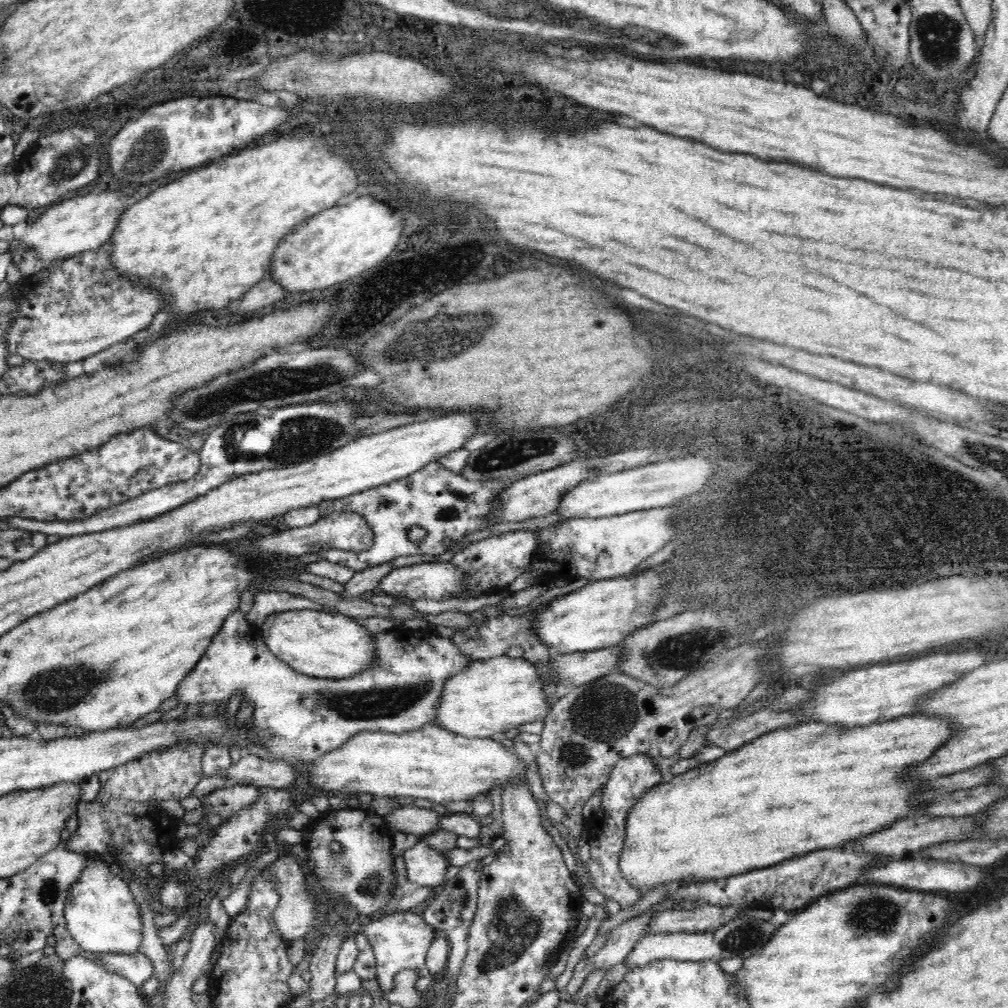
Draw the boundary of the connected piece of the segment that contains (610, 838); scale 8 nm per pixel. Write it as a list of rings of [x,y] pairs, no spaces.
[[[630,756],[622,759],[614,766],[613,772],[608,775],[607,783],[600,789],[602,792],[601,807],[592,812],[585,819],[588,826],[588,843],[590,844],[590,859],[587,870],[593,888],[601,892],[606,898],[616,900],[622,909],[627,909],[638,903],[642,897],[641,892],[634,888],[619,871],[619,858],[625,841],[626,819],[630,807],[649,788],[661,783],[663,776],[653,763],[650,756]]]

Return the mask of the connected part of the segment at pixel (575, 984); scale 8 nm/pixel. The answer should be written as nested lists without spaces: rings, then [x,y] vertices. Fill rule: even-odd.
[[[644,913],[619,924],[610,931],[608,940],[591,958],[583,956],[575,965],[573,975],[565,987],[565,997],[573,999],[591,970],[610,970],[625,960],[633,946],[644,935],[654,913]]]

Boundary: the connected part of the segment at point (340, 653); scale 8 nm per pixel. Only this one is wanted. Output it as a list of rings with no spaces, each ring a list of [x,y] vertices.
[[[287,610],[269,614],[257,629],[262,641],[282,663],[306,676],[339,679],[354,676],[370,668],[376,660],[374,635],[358,624],[358,620],[342,613],[319,610]]]

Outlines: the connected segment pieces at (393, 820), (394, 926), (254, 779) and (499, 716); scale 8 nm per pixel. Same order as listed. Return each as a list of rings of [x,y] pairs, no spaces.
[[[415,805],[394,807],[383,817],[393,834],[404,832],[417,836],[437,830],[439,821],[439,815],[434,809],[420,808]]]
[[[398,910],[395,913],[380,914],[378,917],[366,920],[362,931],[368,938],[375,954],[376,979],[381,990],[392,990],[396,974],[402,970],[408,970],[408,968],[415,970],[418,975],[415,983],[416,990],[426,991],[432,984],[434,975],[427,969],[425,958],[432,941],[435,939],[436,930],[424,922],[419,911]]]
[[[246,753],[221,774],[233,784],[254,785],[261,789],[284,789],[296,780],[297,775],[290,763],[271,762]]]
[[[505,655],[490,659],[474,659],[474,662],[450,675],[445,681],[444,692],[437,707],[434,724],[448,732],[455,732],[468,738],[490,738],[499,736],[506,730],[516,729],[521,724],[534,722],[536,718],[544,718],[552,703],[548,703],[543,692],[543,682],[538,679],[538,669],[524,658],[509,658]]]

